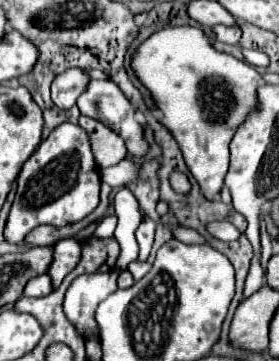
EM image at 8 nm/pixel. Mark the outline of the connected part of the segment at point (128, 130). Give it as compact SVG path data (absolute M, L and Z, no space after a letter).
M89 80L87 92L83 92L77 100L77 108L81 110L81 114L85 114L89 118L95 118L95 120L103 122L105 126L109 126L111 130L119 132L125 138L125 144L127 144L131 154L145 156L147 142L143 138L143 124L139 122L137 112L131 106L131 102L125 98L125 94L119 90L119 86L115 82L111 82L111 80Z

